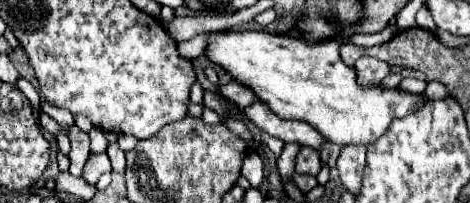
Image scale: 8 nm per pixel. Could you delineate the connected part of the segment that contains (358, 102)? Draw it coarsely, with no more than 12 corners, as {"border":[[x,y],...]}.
{"border":[[223,32],[207,58],[277,116],[367,146],[423,94],[363,86],[339,46]]}

